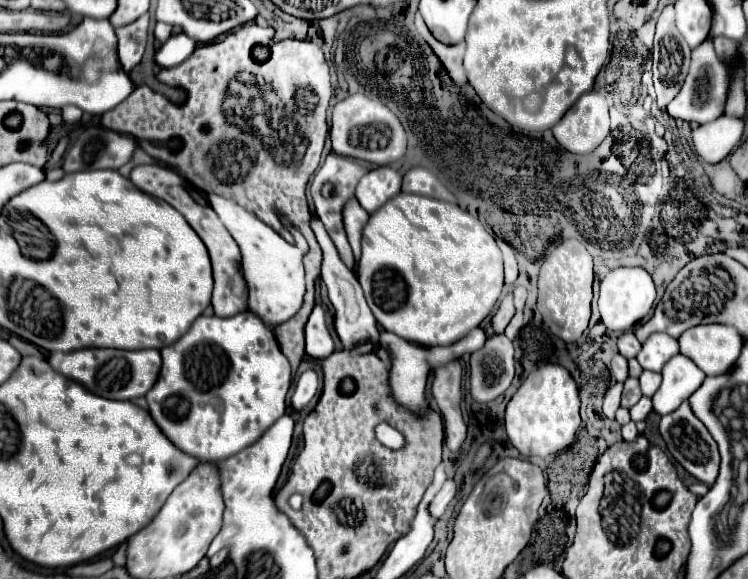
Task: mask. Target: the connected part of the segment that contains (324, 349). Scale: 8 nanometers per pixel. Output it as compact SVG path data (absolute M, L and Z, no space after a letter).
M315 306L305 326L305 352L313 358L327 358L335 350L333 336L325 322L323 306Z

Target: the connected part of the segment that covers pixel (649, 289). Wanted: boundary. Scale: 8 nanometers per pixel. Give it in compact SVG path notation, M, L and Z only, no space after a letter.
M615 268L601 280L599 292L599 312L601 322L613 332L627 332L637 322L641 322L655 302L655 284L643 268Z

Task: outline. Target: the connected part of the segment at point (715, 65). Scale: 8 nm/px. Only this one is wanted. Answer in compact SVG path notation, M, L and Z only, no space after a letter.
M711 34L703 44L693 48L691 66L689 66L689 74L685 78L685 84L683 84L681 92L667 106L669 116L685 120L685 122L697 122L697 124L707 124L707 122L717 120L719 116L725 114L729 82L731 82L731 68L729 68L729 64L721 62L719 56L715 54L713 34Z

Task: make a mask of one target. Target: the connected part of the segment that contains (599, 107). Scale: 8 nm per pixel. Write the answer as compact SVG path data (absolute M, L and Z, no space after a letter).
M595 90L585 92L553 126L555 140L573 154L593 152L609 132L607 100Z

